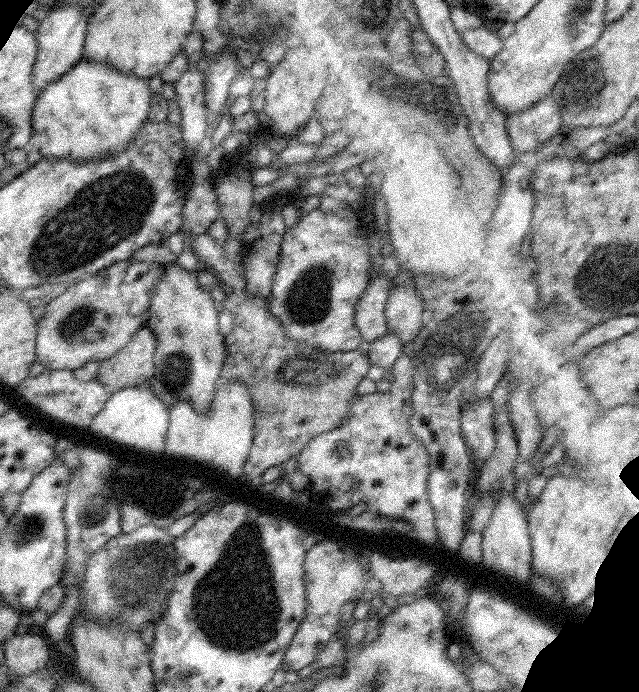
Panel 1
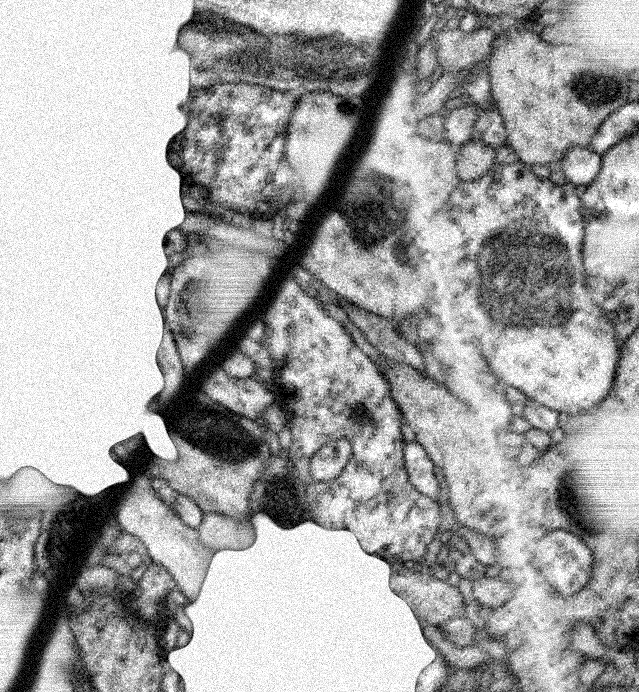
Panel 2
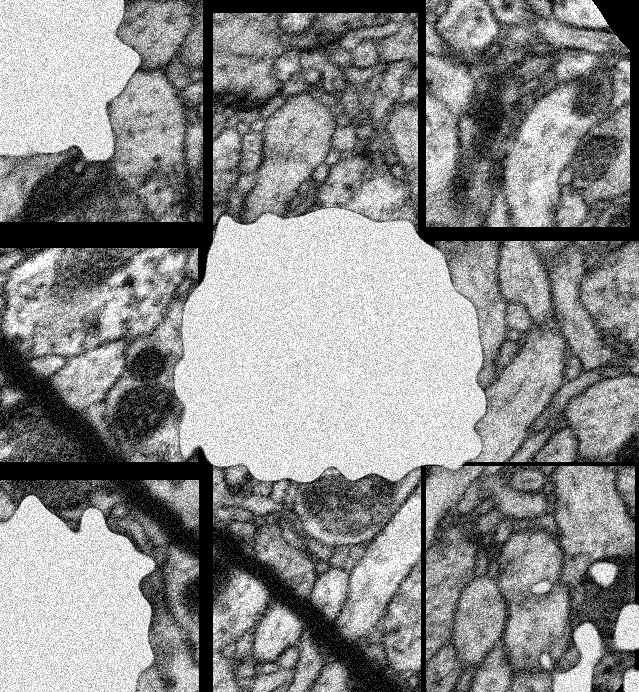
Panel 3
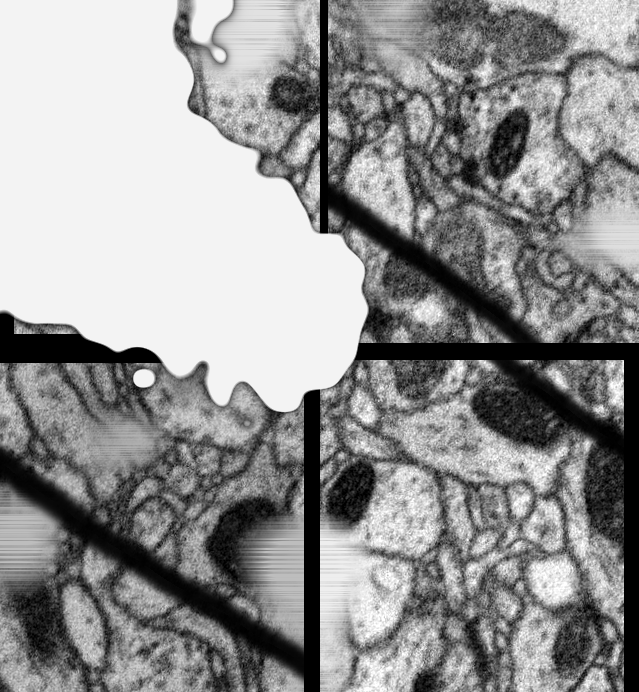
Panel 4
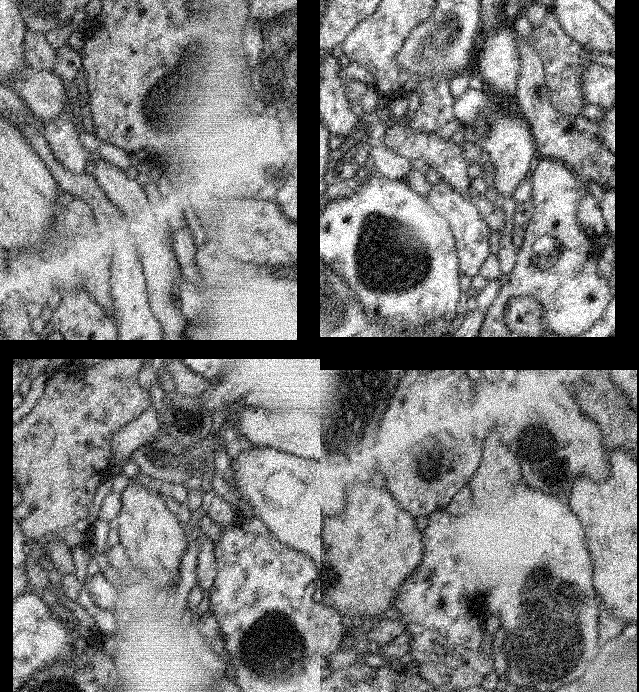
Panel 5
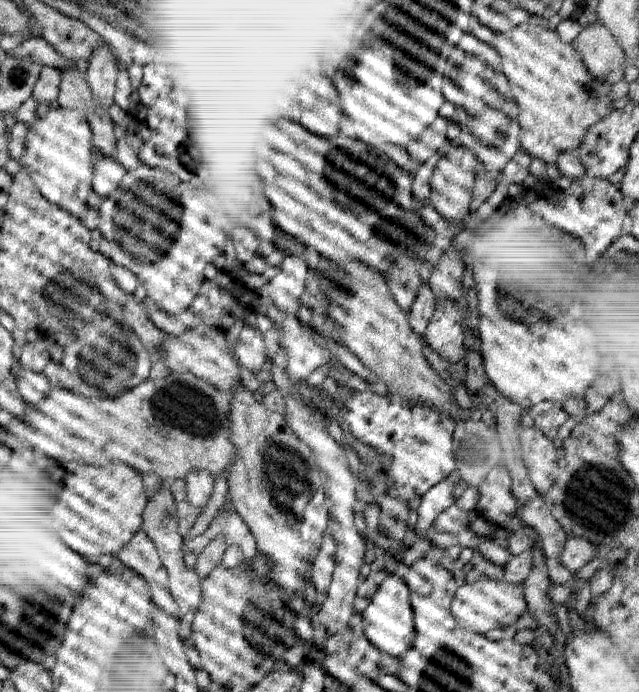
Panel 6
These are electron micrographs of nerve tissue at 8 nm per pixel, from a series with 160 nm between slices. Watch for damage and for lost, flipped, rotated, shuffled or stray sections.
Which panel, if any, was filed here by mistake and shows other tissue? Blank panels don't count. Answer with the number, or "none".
none

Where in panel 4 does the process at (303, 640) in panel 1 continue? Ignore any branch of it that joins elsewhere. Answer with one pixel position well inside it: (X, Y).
(410, 72)

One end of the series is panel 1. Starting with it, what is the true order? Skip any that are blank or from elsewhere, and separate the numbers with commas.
1, 5, 3, 2, 4, 6

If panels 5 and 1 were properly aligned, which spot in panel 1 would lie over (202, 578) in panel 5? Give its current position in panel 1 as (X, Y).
(301, 191)

